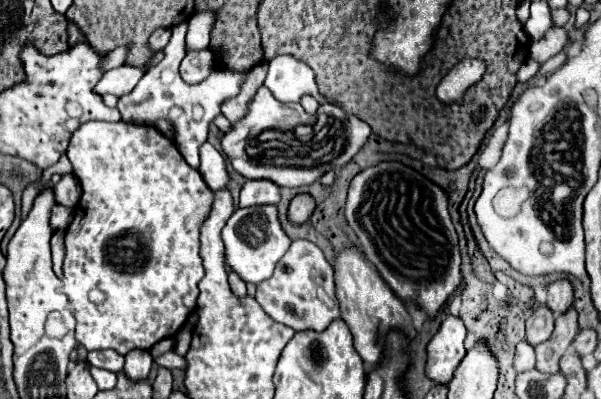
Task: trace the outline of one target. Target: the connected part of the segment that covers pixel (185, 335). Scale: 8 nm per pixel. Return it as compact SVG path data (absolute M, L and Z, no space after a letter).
M184 326L178 334L176 334L176 352L185 357L186 350L190 346L190 338L192 338L192 330L188 326Z

